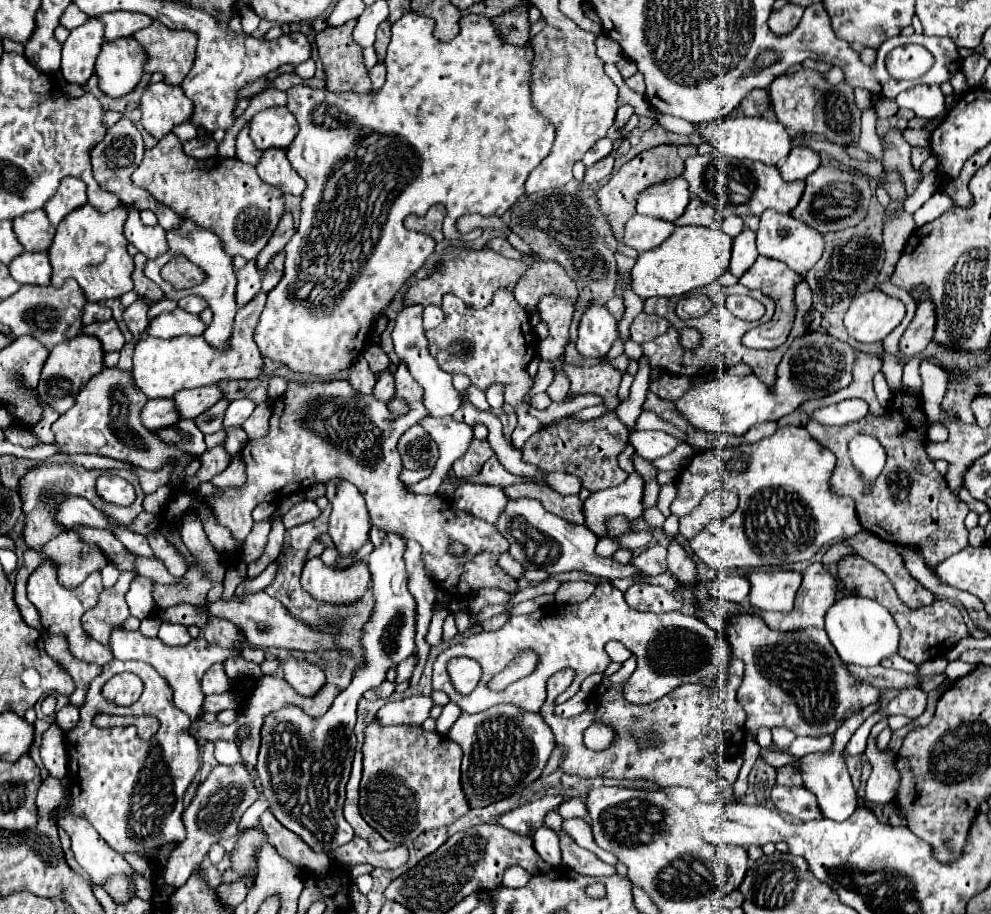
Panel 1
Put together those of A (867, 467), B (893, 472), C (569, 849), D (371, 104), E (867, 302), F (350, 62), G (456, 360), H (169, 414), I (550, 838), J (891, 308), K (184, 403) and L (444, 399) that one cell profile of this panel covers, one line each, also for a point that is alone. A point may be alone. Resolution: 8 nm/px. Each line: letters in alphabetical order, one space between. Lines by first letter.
A
B
C
D
E J
F
G
H
I
K
L

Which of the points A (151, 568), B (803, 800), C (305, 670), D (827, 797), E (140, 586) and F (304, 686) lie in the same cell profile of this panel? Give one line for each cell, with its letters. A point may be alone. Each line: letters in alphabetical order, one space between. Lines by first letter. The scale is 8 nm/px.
A
B
C F
D
E

